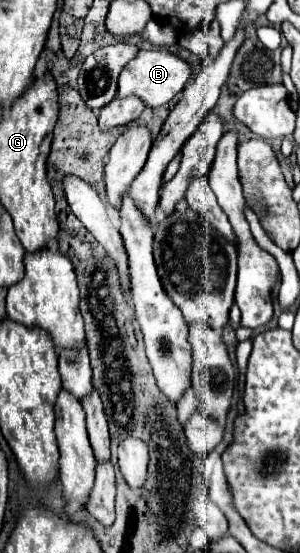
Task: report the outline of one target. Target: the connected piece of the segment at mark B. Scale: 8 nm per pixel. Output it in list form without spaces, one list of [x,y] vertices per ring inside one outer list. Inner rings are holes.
[[[166,49],[140,51],[140,55],[136,59],[132,59],[130,65],[126,65],[122,69],[122,75],[118,79],[118,97],[136,95],[150,109],[156,109],[160,105],[170,103],[186,87],[190,77],[192,77],[192,67],[182,57],[178,57],[178,55],[174,55],[174,53],[166,51]]]

